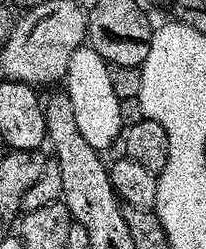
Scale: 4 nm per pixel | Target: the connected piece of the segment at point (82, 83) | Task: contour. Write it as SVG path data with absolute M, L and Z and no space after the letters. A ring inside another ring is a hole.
M88 44L79 47L72 58L69 59L68 70L66 71L66 79L64 81L64 90L72 102L73 120L76 122L76 128L80 130L84 140L97 152L112 145L114 140L121 137L123 126L119 116L120 100L116 98L115 90L112 89L111 69L102 56L96 54L94 48Z

